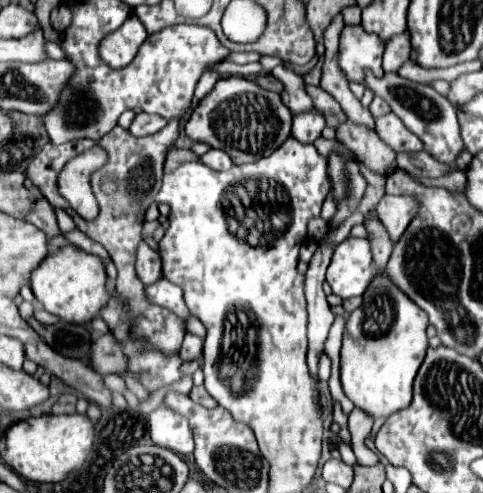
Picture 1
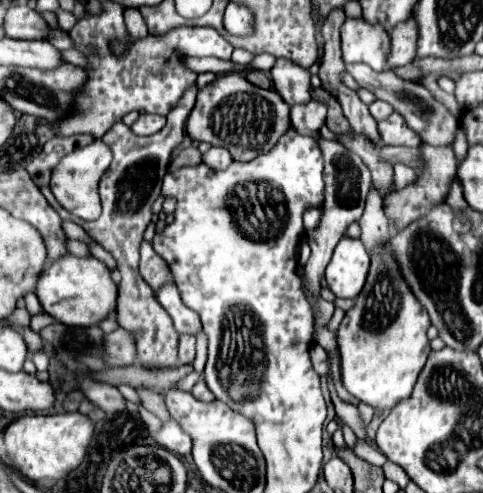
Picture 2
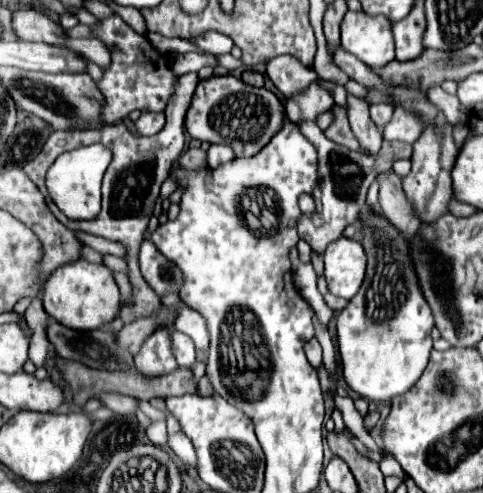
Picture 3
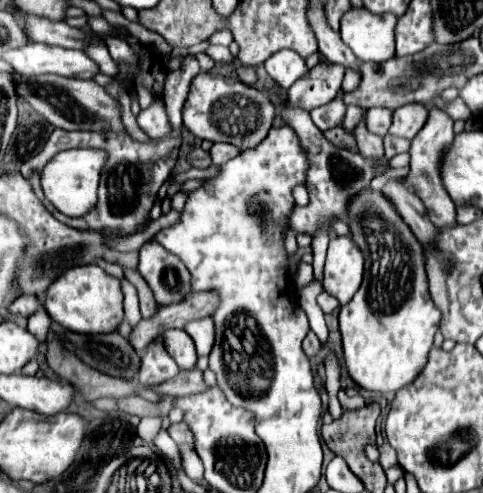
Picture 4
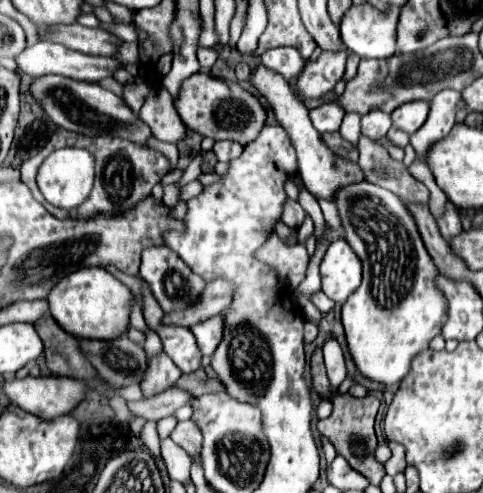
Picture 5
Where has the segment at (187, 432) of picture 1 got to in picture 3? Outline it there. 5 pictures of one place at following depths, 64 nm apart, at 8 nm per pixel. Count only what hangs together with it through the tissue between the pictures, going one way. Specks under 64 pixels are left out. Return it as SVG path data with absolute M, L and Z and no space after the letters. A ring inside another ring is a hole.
M168 434L168 448L184 462L184 466L194 466L196 464L196 454L194 446L184 434Z

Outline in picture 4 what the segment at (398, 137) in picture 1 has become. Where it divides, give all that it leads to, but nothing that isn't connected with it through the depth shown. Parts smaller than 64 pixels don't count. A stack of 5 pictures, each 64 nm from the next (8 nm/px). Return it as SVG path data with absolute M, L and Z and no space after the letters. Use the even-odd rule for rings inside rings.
M422 104L400 106L398 110L394 110L394 118L388 134L412 140L426 124L426 118L428 118L428 110Z

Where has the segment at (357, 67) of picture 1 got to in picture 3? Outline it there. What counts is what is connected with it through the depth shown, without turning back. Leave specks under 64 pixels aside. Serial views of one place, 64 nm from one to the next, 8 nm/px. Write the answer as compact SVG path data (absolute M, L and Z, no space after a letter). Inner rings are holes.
M346 12L342 22L342 46L370 68L382 68L394 60L392 24L384 16Z

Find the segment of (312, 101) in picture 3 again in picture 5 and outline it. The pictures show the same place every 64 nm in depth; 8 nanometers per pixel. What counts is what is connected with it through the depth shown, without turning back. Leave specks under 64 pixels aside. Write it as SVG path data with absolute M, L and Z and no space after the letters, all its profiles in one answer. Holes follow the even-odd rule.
M322 52L316 62L304 66L296 80L296 96L306 100L326 98L344 76L344 52Z

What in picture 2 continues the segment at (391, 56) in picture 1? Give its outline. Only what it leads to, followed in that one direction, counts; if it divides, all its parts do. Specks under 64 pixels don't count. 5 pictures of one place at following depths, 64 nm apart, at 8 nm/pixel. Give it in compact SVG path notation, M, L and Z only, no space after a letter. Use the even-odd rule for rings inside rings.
M412 18L398 24L390 32L390 54L386 62L390 70L410 64L416 58L416 38L418 38L418 28L412 22Z

